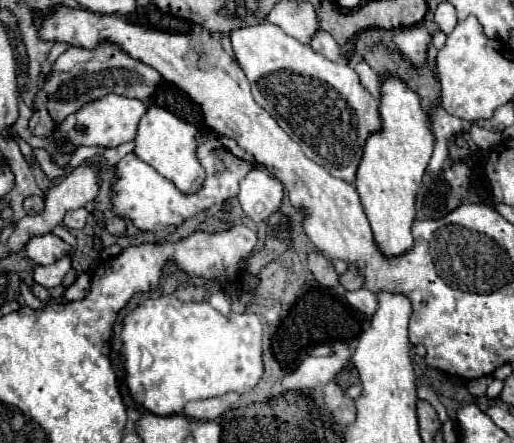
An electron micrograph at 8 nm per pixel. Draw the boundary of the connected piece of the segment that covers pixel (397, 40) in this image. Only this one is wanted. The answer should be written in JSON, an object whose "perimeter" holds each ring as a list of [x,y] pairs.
{"perimeter":[[[434,22],[418,24],[408,30],[402,30],[394,36],[394,46],[406,54],[414,64],[424,64],[426,62],[426,46],[430,44],[430,32],[438,30]]]}

